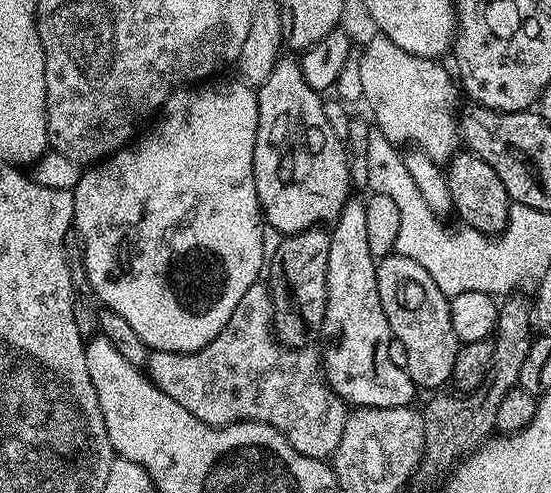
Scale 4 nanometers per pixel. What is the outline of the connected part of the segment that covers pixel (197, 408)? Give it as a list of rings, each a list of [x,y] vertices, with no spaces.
[[[257,281],[247,292],[243,292],[243,300],[235,304],[235,312],[231,320],[199,352],[176,354],[155,350],[145,361],[144,369],[153,385],[159,387],[164,394],[171,396],[191,416],[203,420],[212,426],[229,426],[232,422],[262,422],[275,428],[303,456],[332,459],[335,448],[339,448],[339,440],[343,436],[345,422],[350,416],[347,404],[334,390],[329,389],[323,373],[323,358],[313,351],[312,345],[290,348],[281,345],[273,333],[274,295],[269,295],[270,287],[264,281]]]

